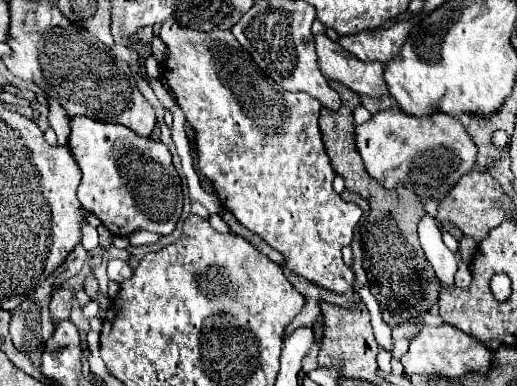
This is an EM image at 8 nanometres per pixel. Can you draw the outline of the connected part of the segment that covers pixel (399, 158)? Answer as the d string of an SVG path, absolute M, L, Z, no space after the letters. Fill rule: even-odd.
M398 105L374 113L368 123L358 125L356 147L362 155L366 171L386 189L402 183L416 195L434 199L446 195L464 173L474 169L478 151L476 143L456 117L440 111L426 117L414 117L404 113Z

